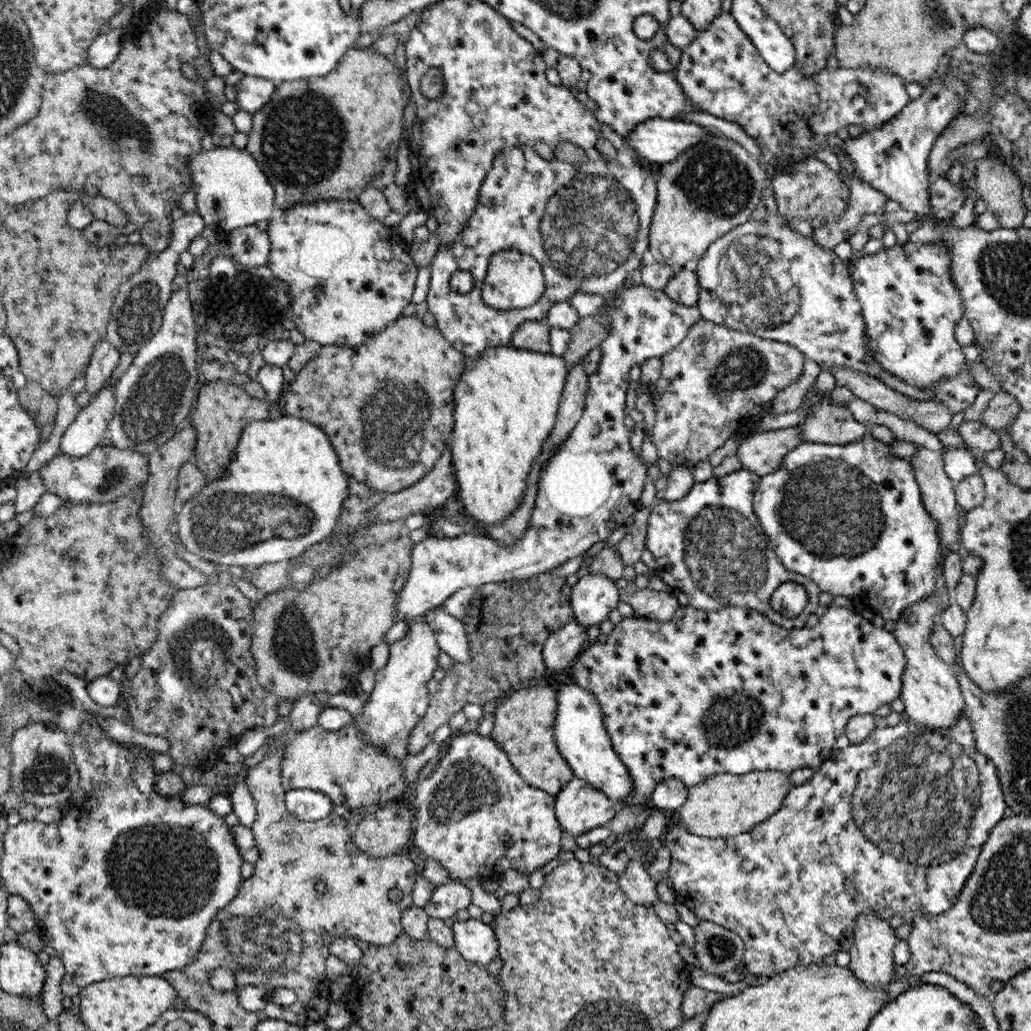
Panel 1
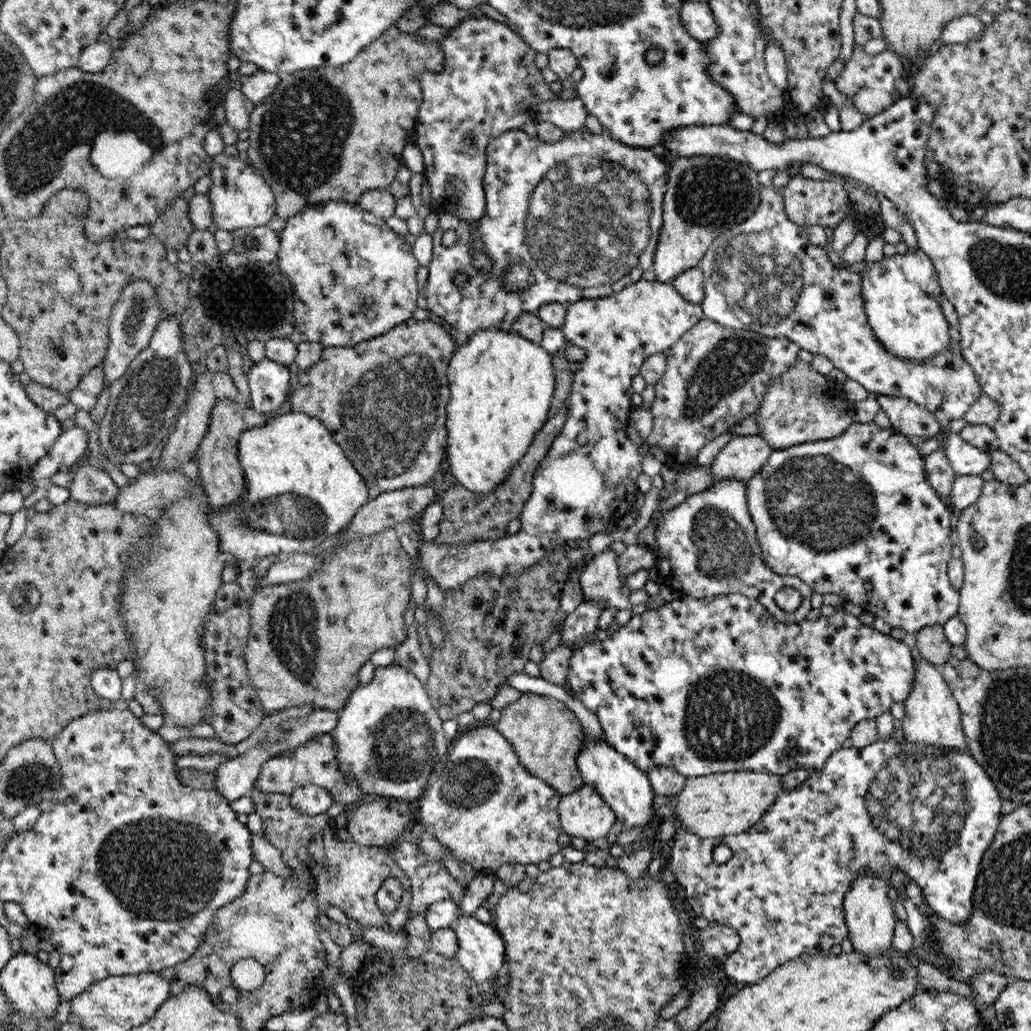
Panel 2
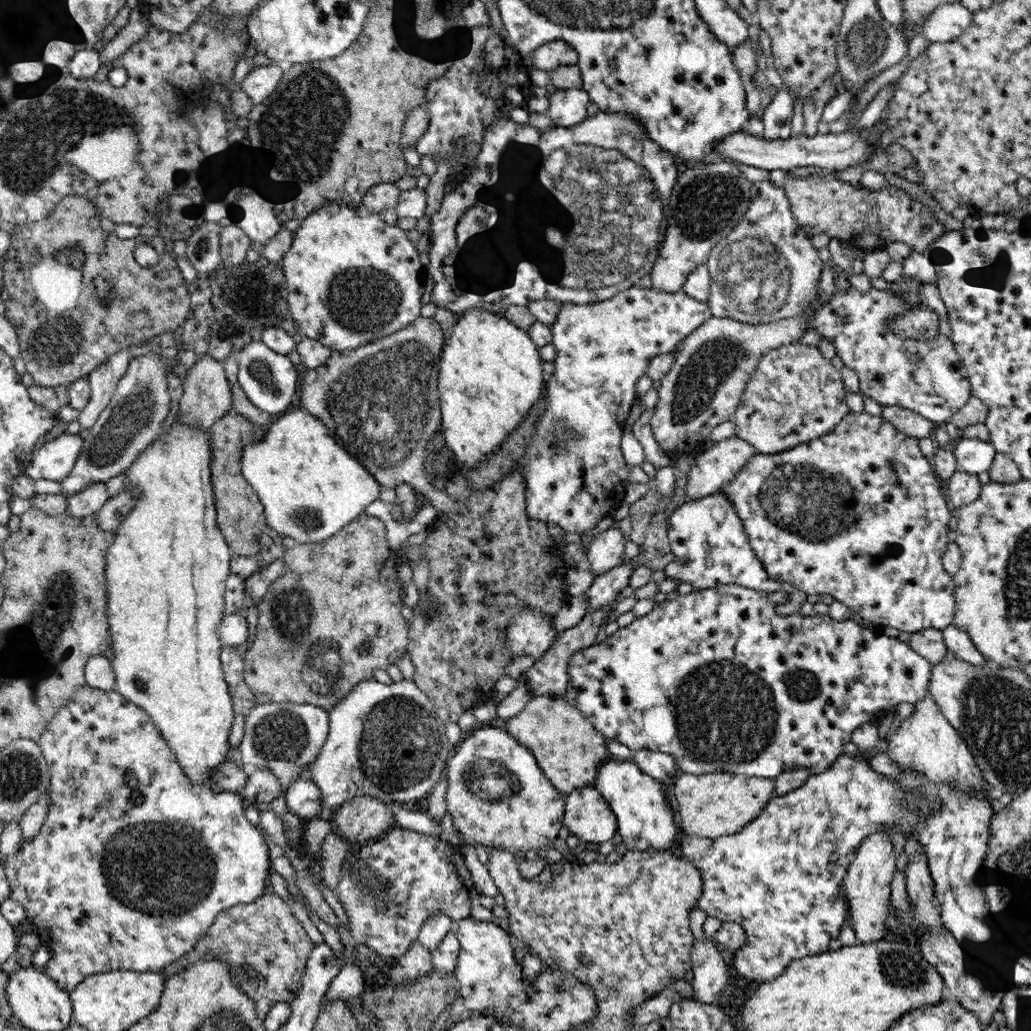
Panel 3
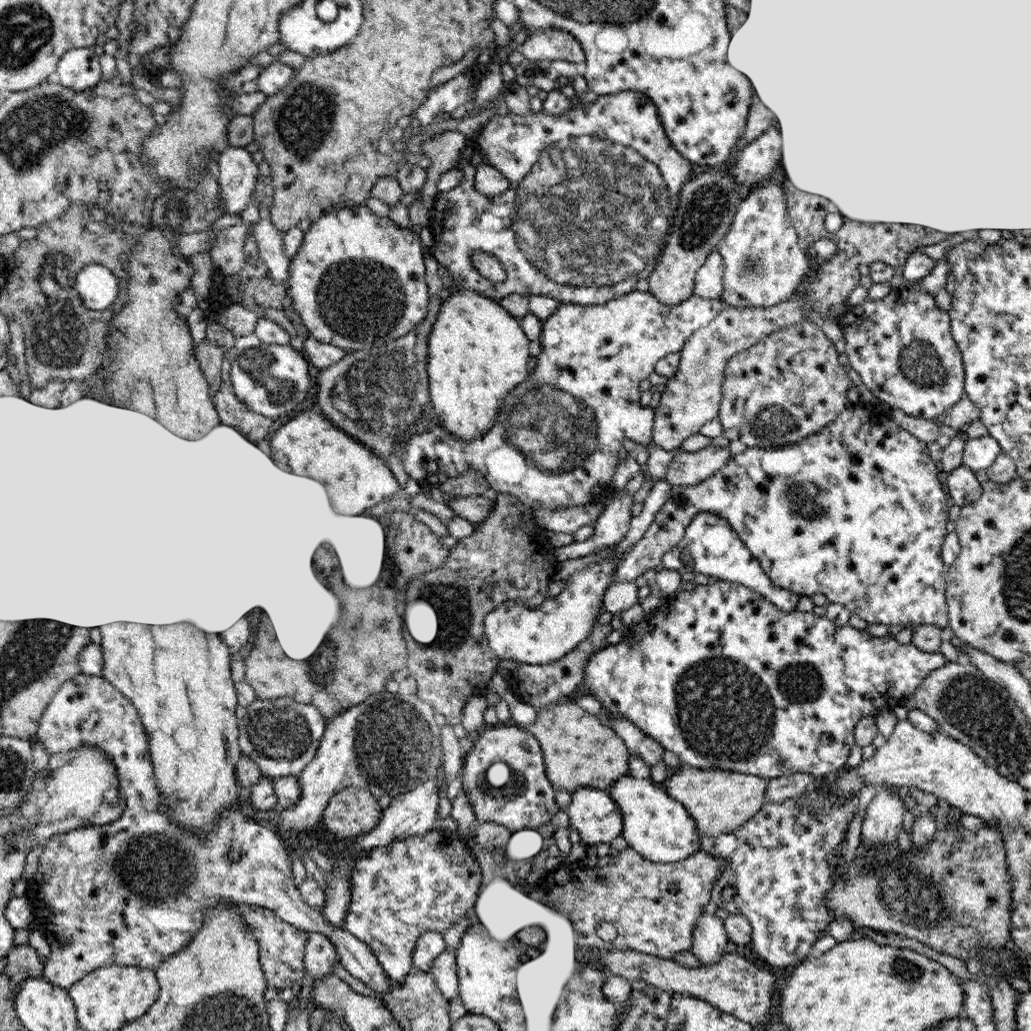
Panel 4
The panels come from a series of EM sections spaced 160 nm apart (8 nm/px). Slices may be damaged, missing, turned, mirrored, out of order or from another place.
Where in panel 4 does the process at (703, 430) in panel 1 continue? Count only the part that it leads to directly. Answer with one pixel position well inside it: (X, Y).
(694, 396)

